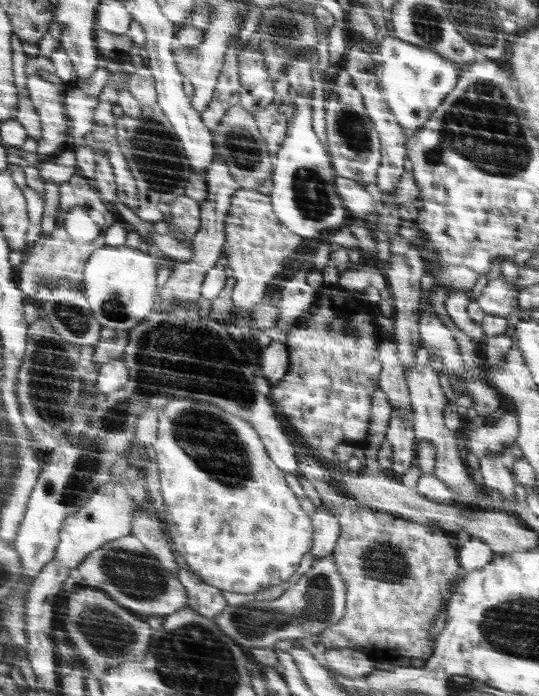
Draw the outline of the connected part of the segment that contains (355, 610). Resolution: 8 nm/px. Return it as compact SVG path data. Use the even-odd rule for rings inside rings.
M296 440L292 442L294 446L296 446L295 454L300 458L299 460L299 471L298 475L305 476L312 482L312 486L316 488L316 492L321 496L322 505L326 505L328 510L337 518L338 524L340 524L340 537L338 537L338 541L336 542L333 551L331 552L334 555L336 566L338 572L342 575L344 579L346 588L347 588L347 597L345 602L345 615L340 619L338 624L331 626L321 632L320 638L322 644L330 649L354 649L358 652L362 652L367 655L373 662L381 661L388 662L396 660L396 658L400 658L402 656L406 656L406 658L420 658L424 661L430 658L433 653L433 645L434 641L431 640L430 630L431 626L434 625L435 618L438 617L439 612L442 609L446 609L445 600L452 596L449 594L450 591L453 590L453 586L451 586L451 582L453 578L456 576L456 573L459 573L461 570L459 565L459 556L456 556L456 550L450 546L450 540L448 540L448 536L444 534L444 532L440 532L438 528L432 528L432 525L424 525L416 522L410 522L408 519L400 518L398 515L393 515L388 511L379 511L376 507L371 507L365 505L364 503L358 502L356 499L349 497L346 493L343 493L338 487L333 485L331 481L331 476L328 475L328 472L331 472L330 468L326 466L323 462L316 460L310 452L308 452L308 448L304 448L302 444L298 444Z

